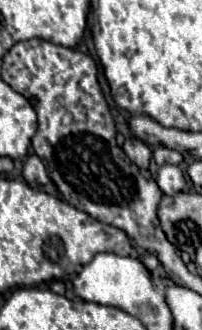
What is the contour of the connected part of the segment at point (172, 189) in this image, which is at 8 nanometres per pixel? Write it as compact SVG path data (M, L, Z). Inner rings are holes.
M165 164L159 168L159 174L157 174L157 186L161 188L163 194L167 196L175 196L179 192L185 190L185 174L181 172L179 166L171 166L171 164Z

